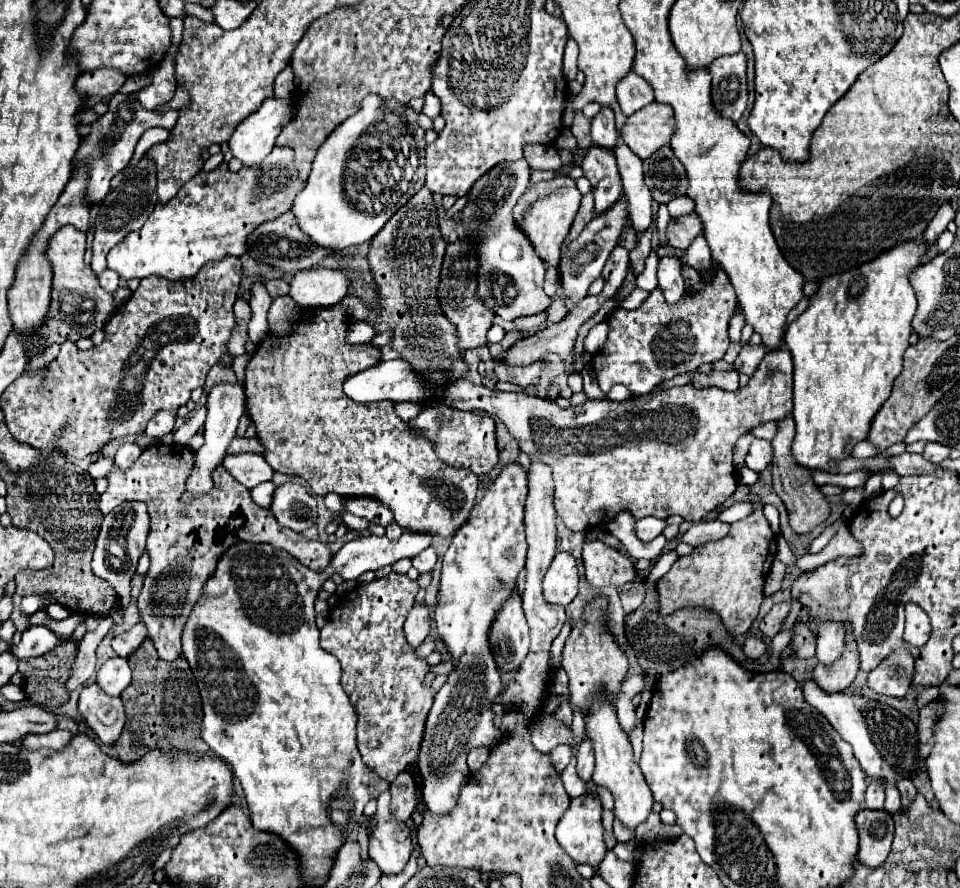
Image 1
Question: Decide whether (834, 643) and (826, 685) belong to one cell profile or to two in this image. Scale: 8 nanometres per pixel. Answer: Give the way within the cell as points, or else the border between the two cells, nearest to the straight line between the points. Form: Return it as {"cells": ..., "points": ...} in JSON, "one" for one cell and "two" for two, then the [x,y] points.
{"cells":"two","points":[[820,663],[824,666],[832,667],[841,658],[841,655],[844,653],[845,650],[845,637],[848,632]]}

